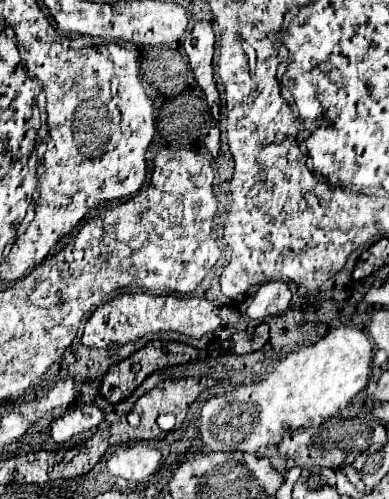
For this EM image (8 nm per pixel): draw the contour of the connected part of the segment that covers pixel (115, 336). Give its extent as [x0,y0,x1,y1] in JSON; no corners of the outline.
[83,293,221,349]

